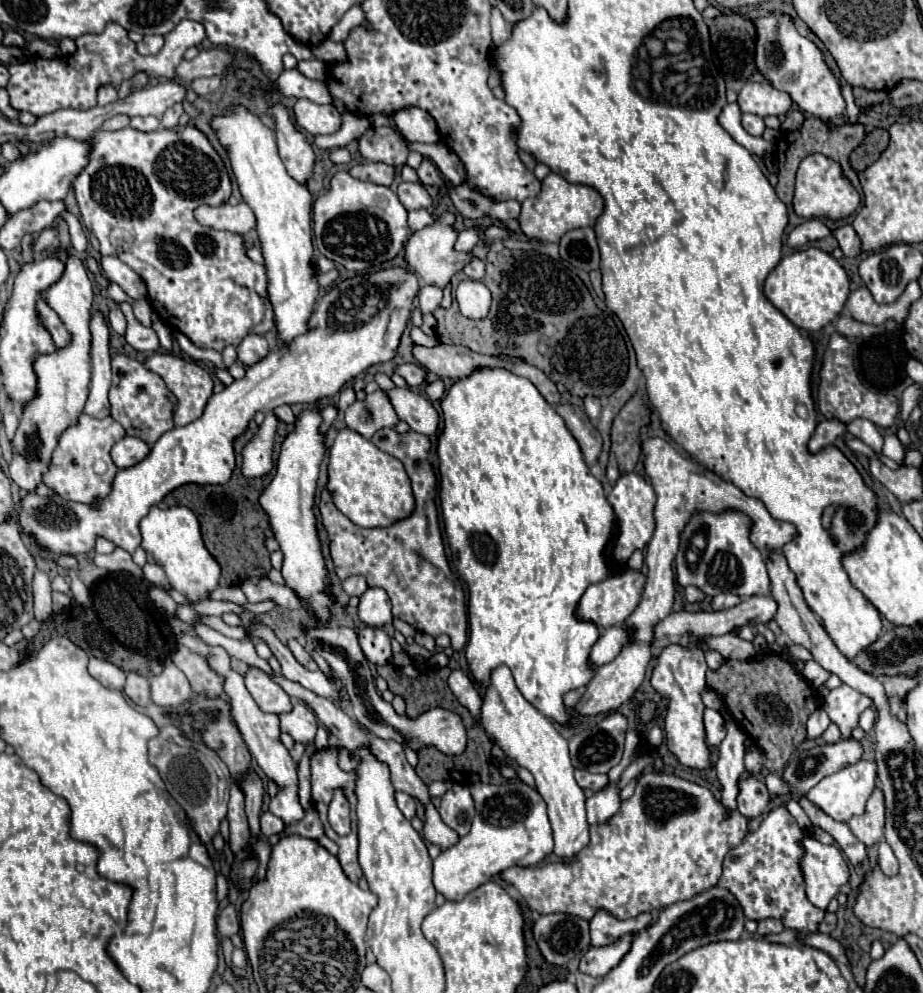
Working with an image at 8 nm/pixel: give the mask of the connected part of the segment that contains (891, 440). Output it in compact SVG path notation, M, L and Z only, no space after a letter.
M887 435L885 437L883 455L887 455L889 459L903 459L903 445L899 443L897 435Z

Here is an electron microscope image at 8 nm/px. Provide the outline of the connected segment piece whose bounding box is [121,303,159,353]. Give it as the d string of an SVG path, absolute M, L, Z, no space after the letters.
M121 303L121 311L127 319L127 333L125 333L125 339L127 343L137 349L137 351L145 351L145 353L151 353L151 351L157 351L159 349L159 339L157 339L157 333L151 329L151 327L143 327L135 315L133 315L133 307L129 303Z

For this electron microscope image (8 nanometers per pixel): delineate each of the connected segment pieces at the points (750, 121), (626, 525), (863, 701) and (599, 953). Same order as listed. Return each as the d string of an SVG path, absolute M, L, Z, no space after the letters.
M745 113L743 115L743 127L751 133L751 135L761 135L765 131L765 123L759 115L749 115Z
M631 471L631 473L621 475L621 477L615 481L615 485L613 485L613 489L609 491L607 499L609 499L609 503L613 505L615 515L617 515L617 521L619 521L619 539L617 539L617 543L615 543L613 555L615 555L617 561L623 561L623 563L625 563L625 561L631 557L631 553L633 553L635 549L643 549L643 547L649 543L649 539L651 539L651 535L653 535L653 531L655 531L653 509L655 509L657 497L655 497L655 491L653 491L651 483L649 483L645 477L641 477L639 473Z
M841 683L837 689L829 691L829 695L825 697L823 709L827 711L829 719L839 725L841 735L851 737L853 727L857 727L859 715L863 713L863 709L867 709L871 705L873 705L873 701L867 695Z
M623 935L613 945L589 947L589 951L583 955L579 963L579 971L591 977L605 977L627 953L627 949L631 947L631 939L631 935Z

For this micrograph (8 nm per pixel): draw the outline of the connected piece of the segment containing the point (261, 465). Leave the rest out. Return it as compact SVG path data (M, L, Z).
M273 413L265 415L265 421L259 425L259 431L243 447L243 465L241 473L245 477L263 477L273 467L273 437L275 437L277 417Z

